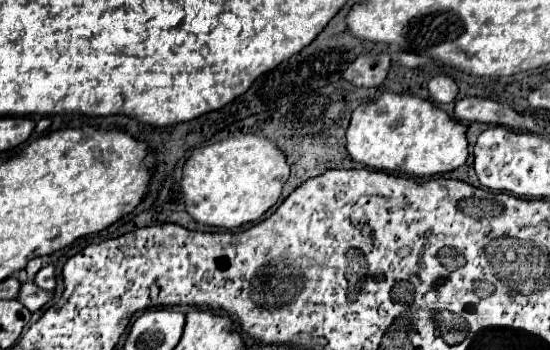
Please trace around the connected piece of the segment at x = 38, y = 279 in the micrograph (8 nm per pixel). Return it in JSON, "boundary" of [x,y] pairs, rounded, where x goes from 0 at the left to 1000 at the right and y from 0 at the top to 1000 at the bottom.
{"boundary":[[[96,757],[78,763],[78,769],[64,786],[60,809],[64,809],[64,814],[71,814],[75,826],[96,831],[96,826],[100,826],[100,814],[104,814],[104,803],[100,803],[100,763],[96,763]]]}

